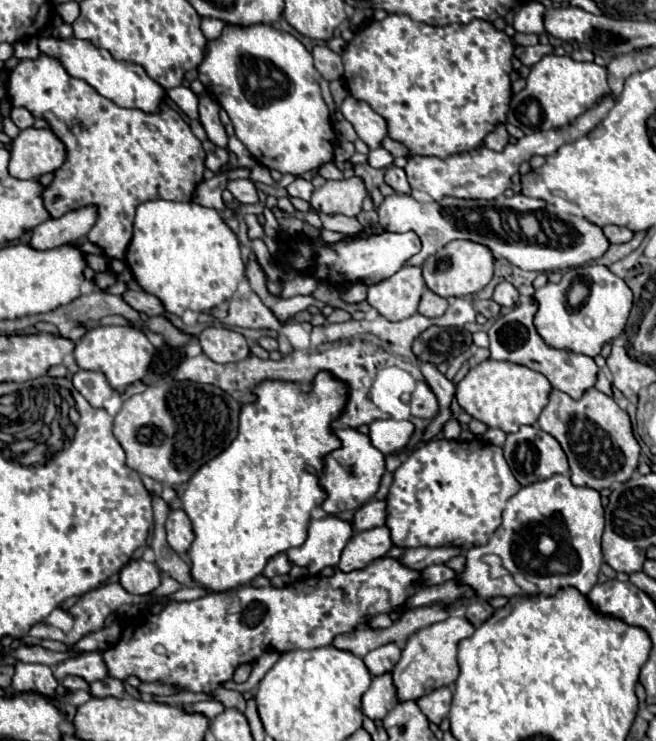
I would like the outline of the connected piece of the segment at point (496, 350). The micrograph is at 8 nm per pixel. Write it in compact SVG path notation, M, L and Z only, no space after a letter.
M528 301L528 303L520 303L516 309L502 315L500 319L496 319L494 325L488 329L488 337L490 337L488 349L492 353L490 357L498 359L498 361L512 361L518 365L526 365L526 367L546 375L554 389L568 393L572 399L580 399L584 395L584 391L594 387L596 377L598 377L598 365L594 363L594 359L590 359L586 355L568 355L568 351L556 351L556 349L548 347L536 333L536 327L532 323L534 313L536 313L536 303Z

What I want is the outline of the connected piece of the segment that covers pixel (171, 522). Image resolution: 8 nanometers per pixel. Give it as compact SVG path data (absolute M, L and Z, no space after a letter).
M170 509L166 519L166 533L168 545L176 553L186 553L192 543L192 523L184 509Z

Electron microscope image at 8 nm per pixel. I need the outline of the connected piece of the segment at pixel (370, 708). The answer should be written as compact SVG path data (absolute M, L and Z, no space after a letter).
M380 675L372 679L370 689L362 697L362 713L372 721L384 719L396 707L396 689L392 687L392 677Z

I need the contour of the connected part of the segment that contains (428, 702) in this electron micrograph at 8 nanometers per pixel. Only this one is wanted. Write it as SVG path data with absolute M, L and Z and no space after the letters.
M440 687L436 691L432 691L430 695L420 697L416 703L422 709L422 713L434 723L440 725L442 719L448 715L450 711L450 701L452 701L452 691L448 687Z

